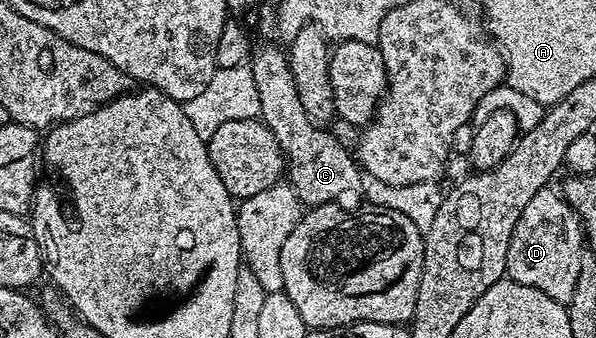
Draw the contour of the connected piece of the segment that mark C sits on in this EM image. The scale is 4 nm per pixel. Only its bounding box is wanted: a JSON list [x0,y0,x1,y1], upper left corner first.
[249,45,365,211]

